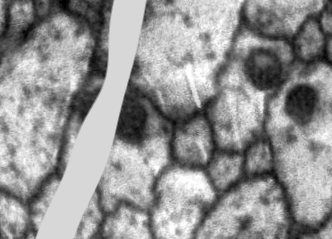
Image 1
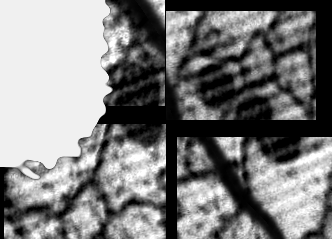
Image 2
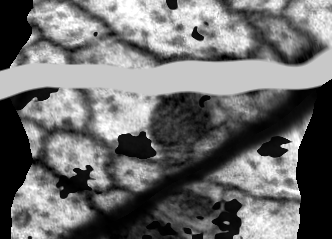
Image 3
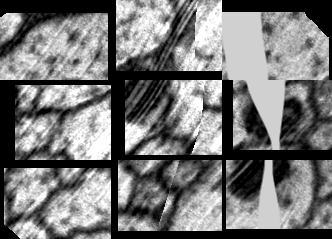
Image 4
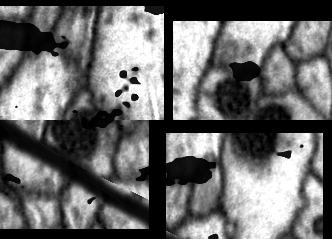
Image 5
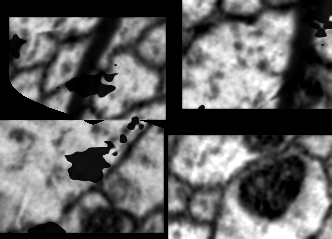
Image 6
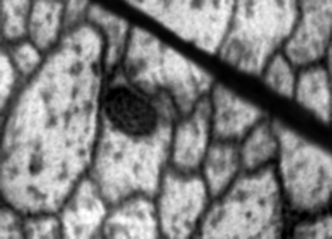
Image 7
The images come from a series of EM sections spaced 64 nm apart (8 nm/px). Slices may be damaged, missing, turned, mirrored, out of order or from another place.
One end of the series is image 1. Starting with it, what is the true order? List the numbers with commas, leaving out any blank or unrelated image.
1, 4, 2, 5, 6, 7, 3

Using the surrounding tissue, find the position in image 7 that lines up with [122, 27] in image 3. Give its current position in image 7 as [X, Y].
[79, 167]

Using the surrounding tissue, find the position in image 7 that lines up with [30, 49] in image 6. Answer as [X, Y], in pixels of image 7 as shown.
[36, 233]

